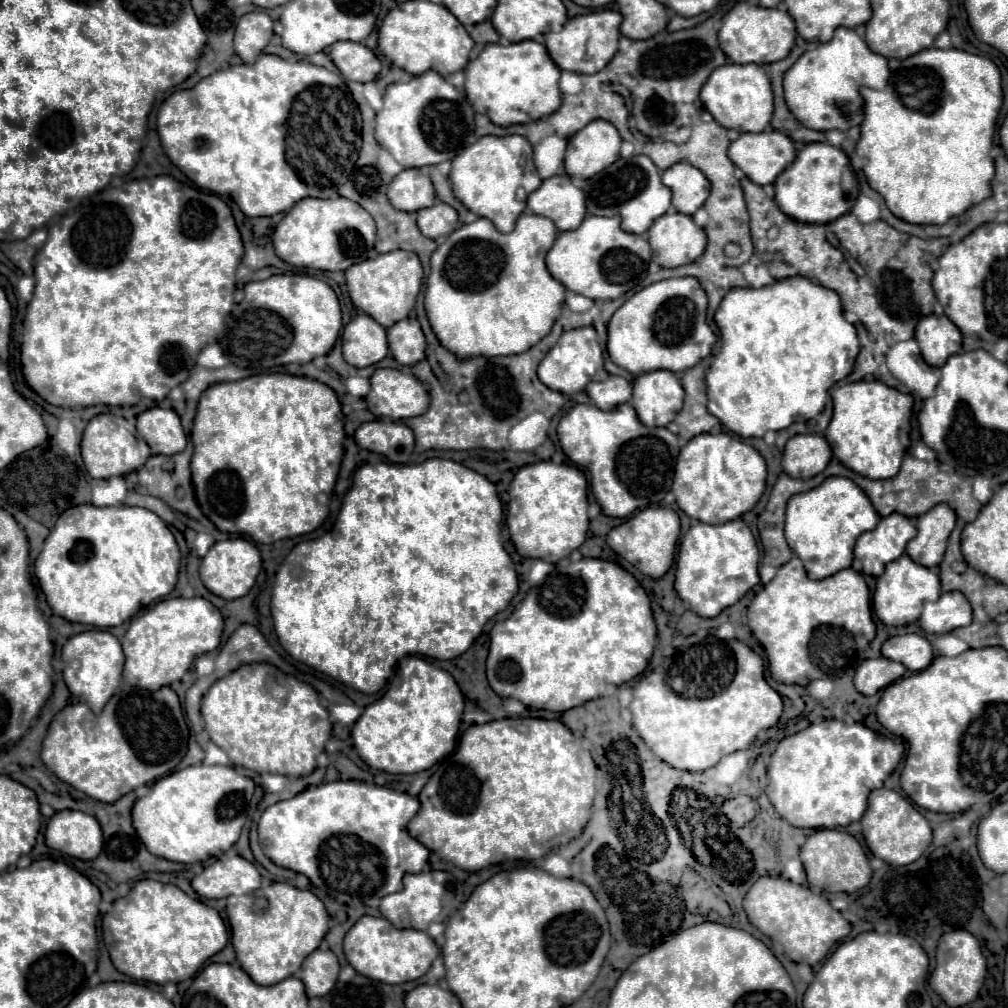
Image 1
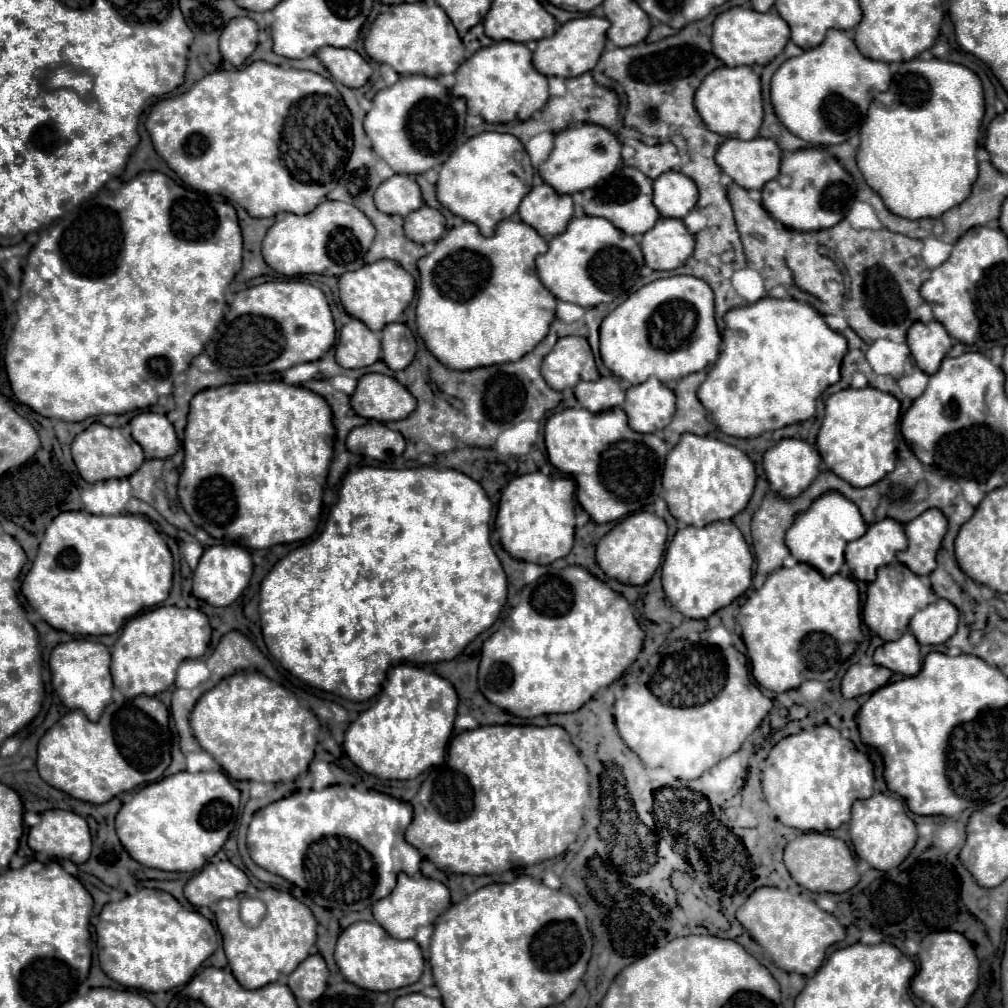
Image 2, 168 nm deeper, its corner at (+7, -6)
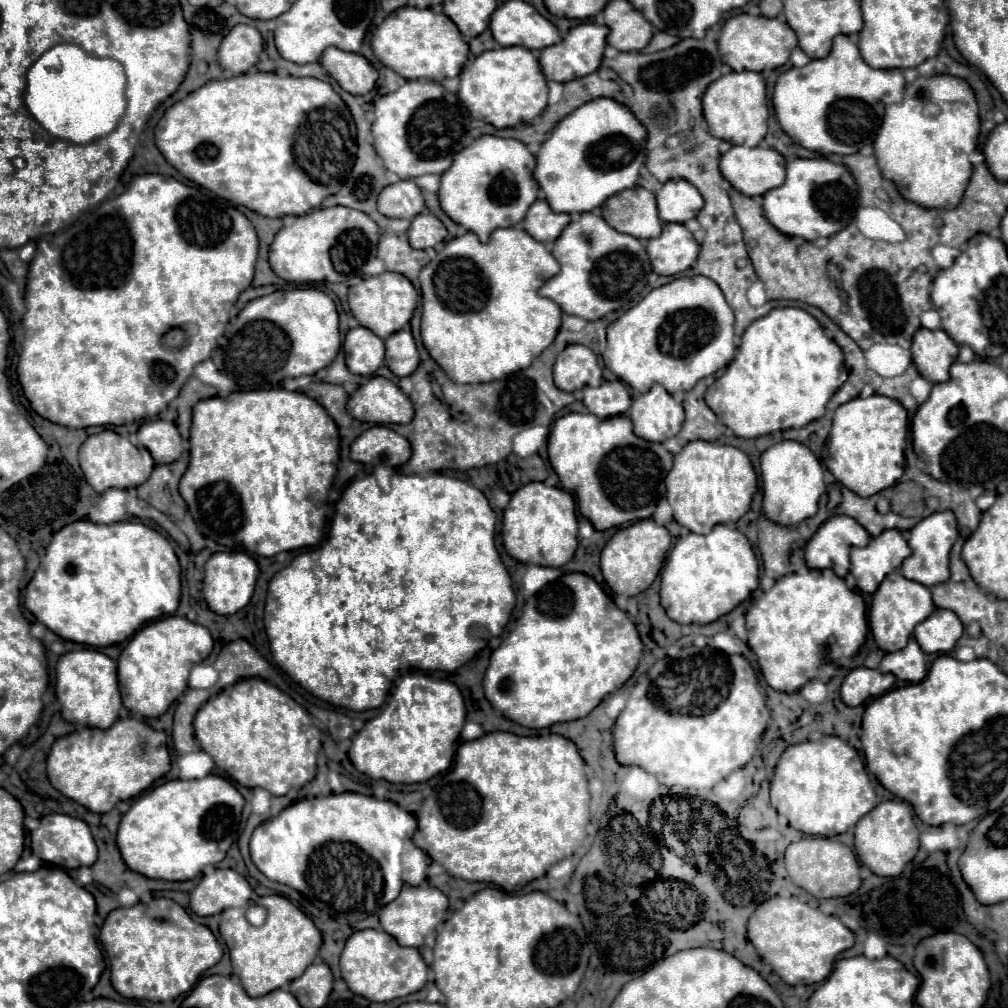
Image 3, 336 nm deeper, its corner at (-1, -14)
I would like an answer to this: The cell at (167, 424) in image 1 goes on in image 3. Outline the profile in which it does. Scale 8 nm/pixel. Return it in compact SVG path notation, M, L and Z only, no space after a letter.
M166 420L144 422L138 430L138 442L152 454L156 464L170 464L182 454L182 438L176 424Z

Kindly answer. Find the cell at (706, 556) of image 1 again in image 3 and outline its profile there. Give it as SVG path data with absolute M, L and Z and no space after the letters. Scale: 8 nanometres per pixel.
M718 524L710 534L694 534L680 538L670 550L660 572L660 604L666 614L678 624L710 624L734 610L758 588L758 560L748 538L734 526Z

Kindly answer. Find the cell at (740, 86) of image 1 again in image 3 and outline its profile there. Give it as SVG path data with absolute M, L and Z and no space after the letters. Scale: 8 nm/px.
M730 72L714 84L708 86L702 106L704 106L704 118L708 122L710 134L716 138L722 138L730 144L742 144L742 146L758 146L762 138L766 136L766 120L768 120L768 108L766 108L766 86L764 78L758 72Z

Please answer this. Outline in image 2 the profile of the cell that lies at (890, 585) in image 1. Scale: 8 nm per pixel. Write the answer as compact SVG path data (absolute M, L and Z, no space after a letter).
M892 562L888 566L878 568L878 578L868 586L862 618L866 626L874 630L882 640L898 640L898 636L906 632L910 618L918 610L926 608L926 604L932 604L934 600L938 600L938 596L934 596L934 590L922 576L916 576L900 562Z

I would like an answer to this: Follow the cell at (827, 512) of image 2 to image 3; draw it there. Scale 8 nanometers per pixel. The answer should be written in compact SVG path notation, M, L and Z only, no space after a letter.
M832 516L830 520L826 520L826 524L822 524L822 528L818 528L818 532L808 540L806 544L806 564L808 568L814 570L824 570L824 568L832 568L838 576L846 576L848 568L850 568L850 550L854 546L866 546L870 542L870 534L850 516Z

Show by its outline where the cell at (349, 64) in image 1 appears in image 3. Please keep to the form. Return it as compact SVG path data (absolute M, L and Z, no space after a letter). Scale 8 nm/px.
M328 48L320 64L350 94L368 94L378 78L376 68L362 54L342 52L338 48Z

